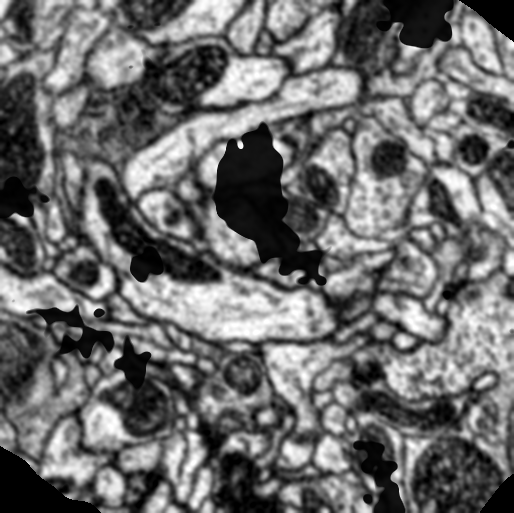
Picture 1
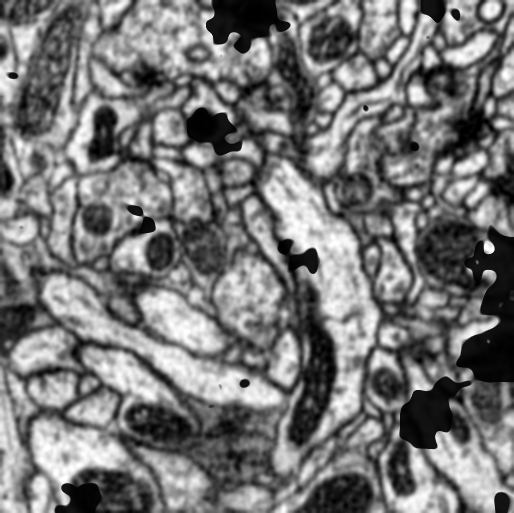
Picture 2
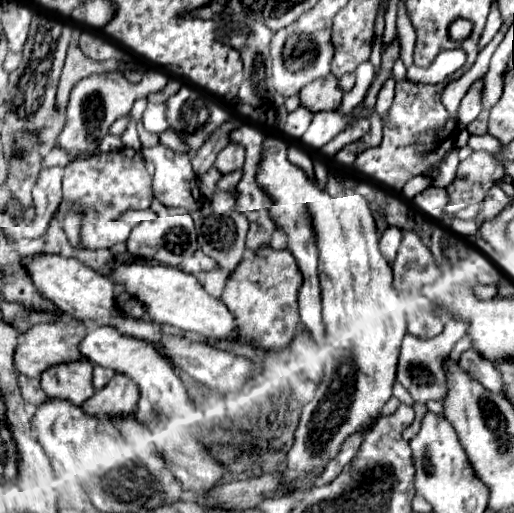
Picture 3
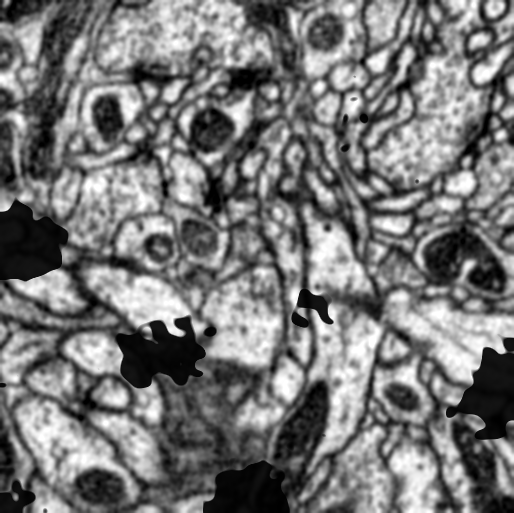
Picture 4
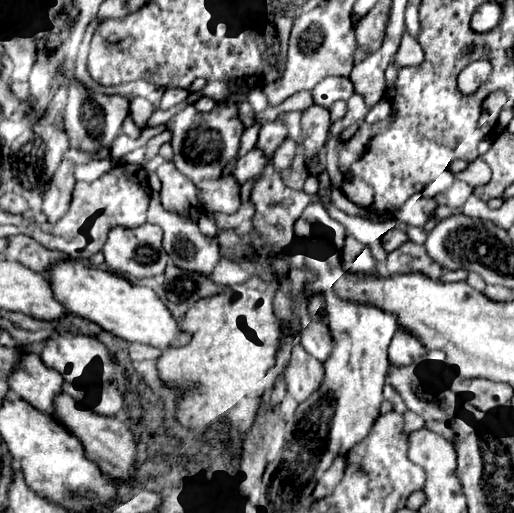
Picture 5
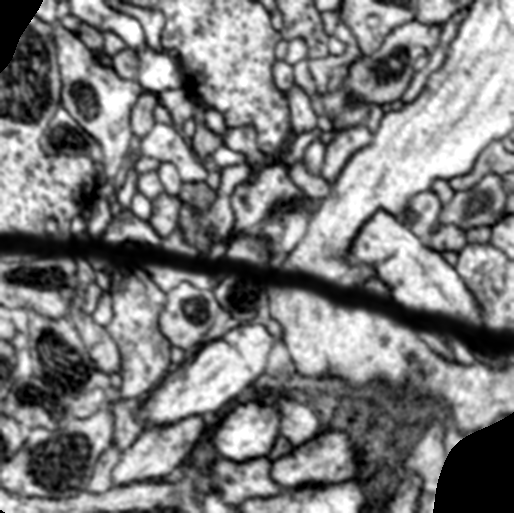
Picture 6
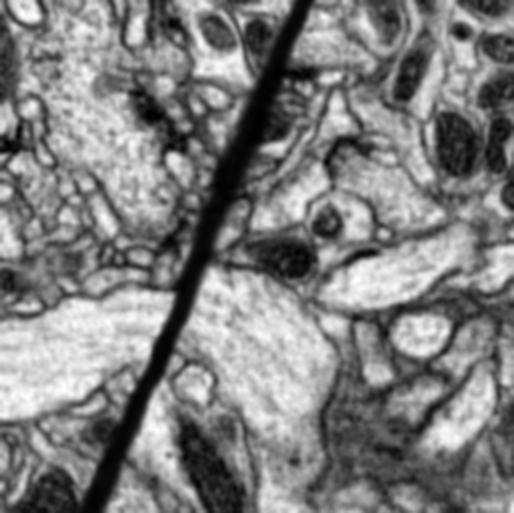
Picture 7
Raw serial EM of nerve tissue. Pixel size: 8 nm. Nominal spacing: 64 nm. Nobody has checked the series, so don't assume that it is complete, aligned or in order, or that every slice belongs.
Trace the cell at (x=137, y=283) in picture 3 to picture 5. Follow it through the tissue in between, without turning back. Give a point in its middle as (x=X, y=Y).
(x=135, y=313)

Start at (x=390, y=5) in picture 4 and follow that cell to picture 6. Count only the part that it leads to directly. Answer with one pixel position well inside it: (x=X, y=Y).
(x=114, y=44)

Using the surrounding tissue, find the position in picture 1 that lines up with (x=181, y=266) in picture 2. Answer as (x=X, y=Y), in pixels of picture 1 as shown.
(x=299, y=192)

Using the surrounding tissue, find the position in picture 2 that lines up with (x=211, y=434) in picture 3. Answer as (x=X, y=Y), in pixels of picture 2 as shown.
(x=187, y=446)

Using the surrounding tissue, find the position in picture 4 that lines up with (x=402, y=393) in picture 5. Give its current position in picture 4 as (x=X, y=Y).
(x=390, y=404)

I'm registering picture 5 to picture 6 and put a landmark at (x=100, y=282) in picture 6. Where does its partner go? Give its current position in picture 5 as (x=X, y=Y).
(x=115, y=156)

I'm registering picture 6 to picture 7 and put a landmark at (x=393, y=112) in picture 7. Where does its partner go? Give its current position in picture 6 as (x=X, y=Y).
(x=66, y=285)

